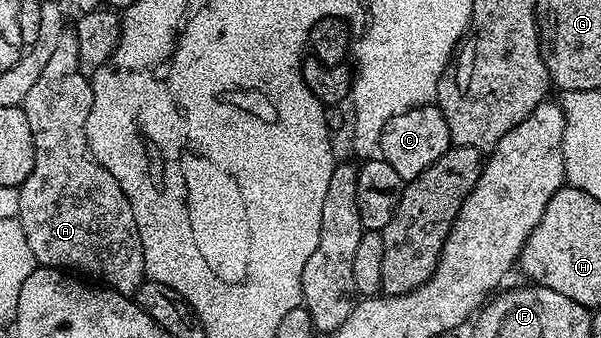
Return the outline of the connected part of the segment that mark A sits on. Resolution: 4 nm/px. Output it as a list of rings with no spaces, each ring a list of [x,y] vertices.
[[[66,32],[61,36],[60,44],[54,49],[53,56],[47,61],[29,94],[25,96],[22,107],[29,120],[29,132],[33,132],[35,167],[22,186],[18,187],[17,217],[25,228],[25,237],[29,239],[29,248],[33,248],[36,263],[86,276],[118,294],[134,296],[139,285],[145,281],[145,256],[141,248],[141,236],[133,208],[125,192],[121,192],[121,184],[117,184],[117,180],[109,176],[109,172],[95,159],[87,143],[87,121],[89,108],[93,108],[93,92],[90,77],[79,67],[79,49],[74,33]]]

